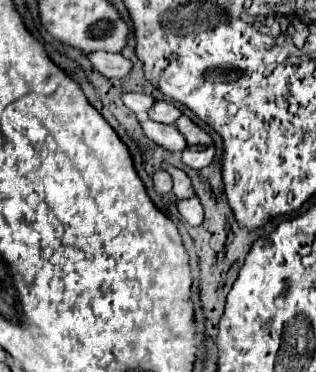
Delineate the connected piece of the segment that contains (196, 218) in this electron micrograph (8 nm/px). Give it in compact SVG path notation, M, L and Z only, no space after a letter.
M187 198L187 200L179 200L177 208L181 212L181 216L191 224L191 226L201 226L203 224L203 206L199 202L199 198Z

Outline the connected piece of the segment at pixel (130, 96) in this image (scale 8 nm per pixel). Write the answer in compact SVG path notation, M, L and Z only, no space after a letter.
M127 92L127 94L123 94L123 104L129 108L129 110L133 110L133 112L147 112L153 104L155 104L155 100L151 98L151 96L147 96L147 94L139 94L139 92Z

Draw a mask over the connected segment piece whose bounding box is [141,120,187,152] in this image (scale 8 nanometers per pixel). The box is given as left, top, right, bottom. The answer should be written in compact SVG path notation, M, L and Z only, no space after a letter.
M147 120L147 122L141 122L141 126L143 126L143 132L153 142L167 148L169 152L183 152L187 146L187 140L181 136L181 132L173 124L169 126L169 124L159 124L159 122Z

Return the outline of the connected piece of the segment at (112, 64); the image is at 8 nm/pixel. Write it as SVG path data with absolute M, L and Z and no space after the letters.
M91 52L89 60L97 72L101 72L107 78L125 78L133 64L129 58L121 54L109 54L109 52Z

